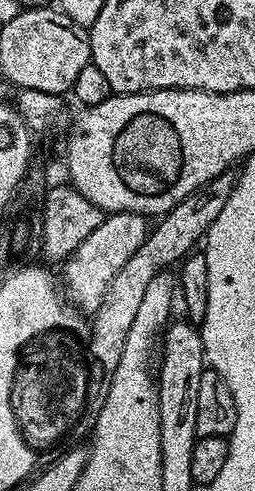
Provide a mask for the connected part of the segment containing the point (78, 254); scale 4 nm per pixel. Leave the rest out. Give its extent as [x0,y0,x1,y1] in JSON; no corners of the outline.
[61,213,149,315]

